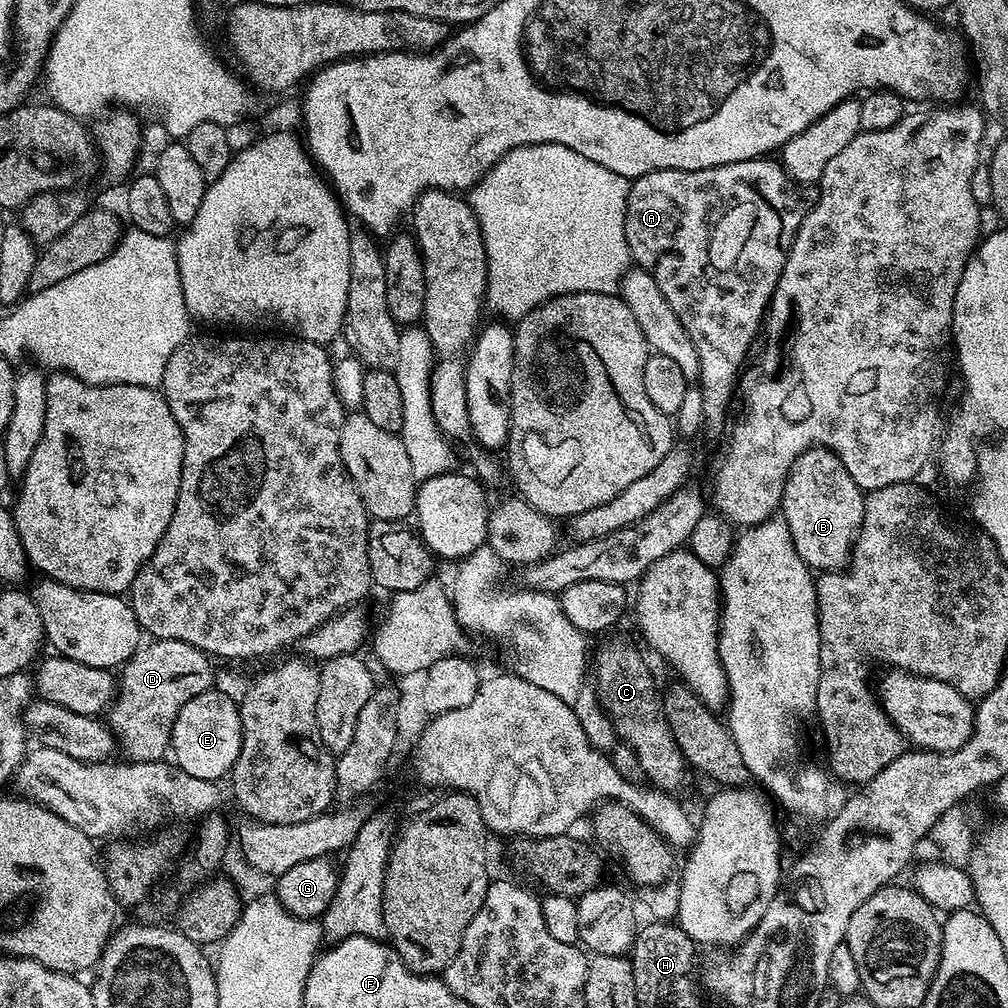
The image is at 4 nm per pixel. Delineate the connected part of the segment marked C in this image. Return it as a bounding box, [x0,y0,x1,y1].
[594,640,690,793]

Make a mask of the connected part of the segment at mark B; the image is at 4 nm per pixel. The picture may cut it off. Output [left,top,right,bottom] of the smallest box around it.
[780,448,865,572]

